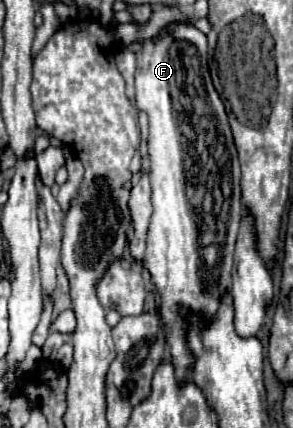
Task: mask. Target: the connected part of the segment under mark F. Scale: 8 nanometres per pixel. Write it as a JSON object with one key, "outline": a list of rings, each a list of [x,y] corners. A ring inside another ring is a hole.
{"outline":[[[174,24],[170,34],[144,42],[138,54],[136,68],[136,106],[150,118],[150,180],[152,180],[152,204],[154,212],[150,218],[146,256],[152,282],[162,296],[160,318],[168,326],[168,346],[170,360],[176,368],[178,380],[190,376],[192,354],[186,348],[186,324],[178,314],[178,304],[188,310],[204,314],[208,322],[216,312],[222,294],[232,286],[230,270],[234,258],[234,242],[238,234],[240,214],[242,214],[242,192],[240,192],[240,164],[238,152],[228,126],[228,116],[224,102],[220,106],[218,92],[212,86],[208,70],[208,44],[206,34],[198,32],[192,24]]]}

